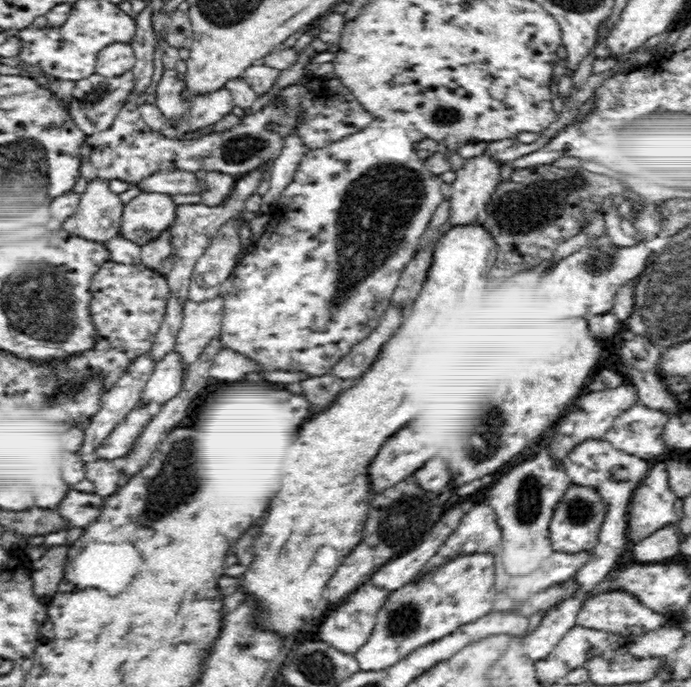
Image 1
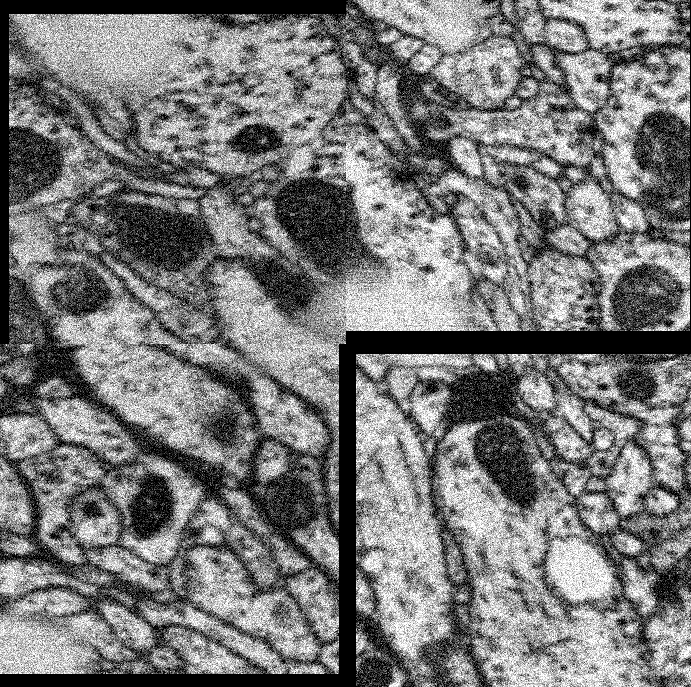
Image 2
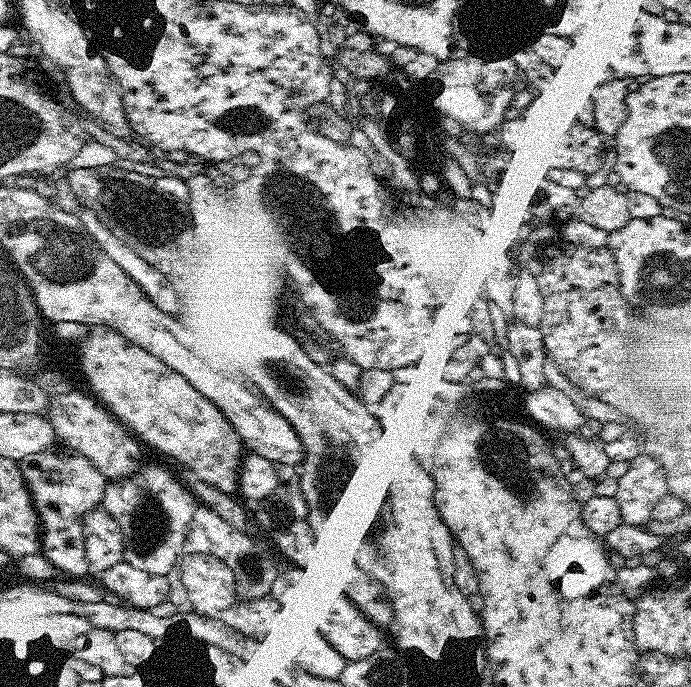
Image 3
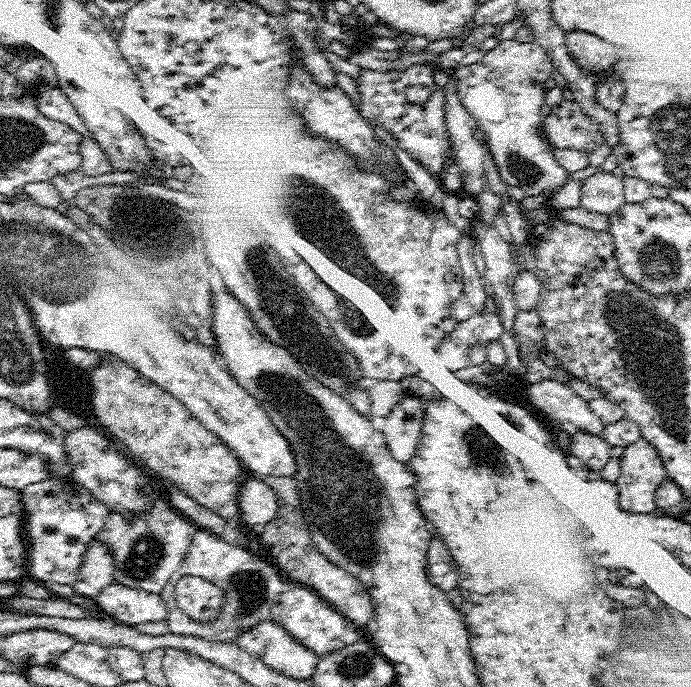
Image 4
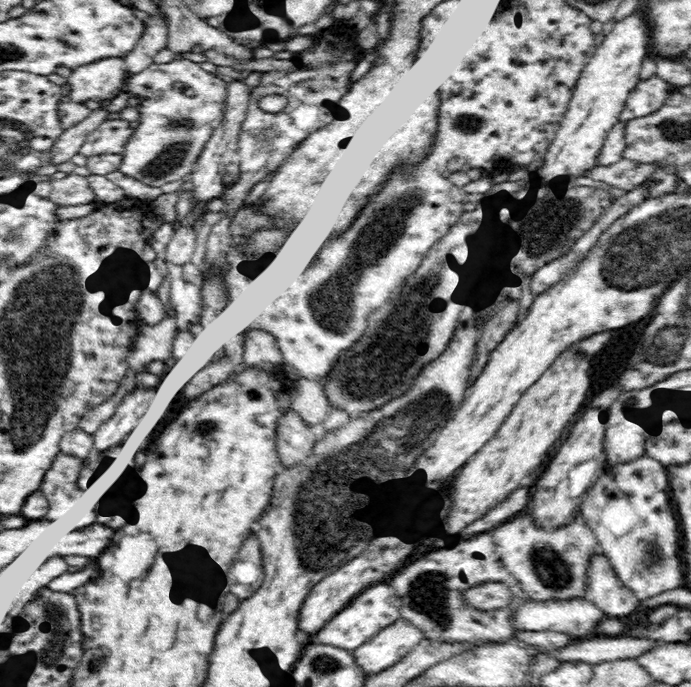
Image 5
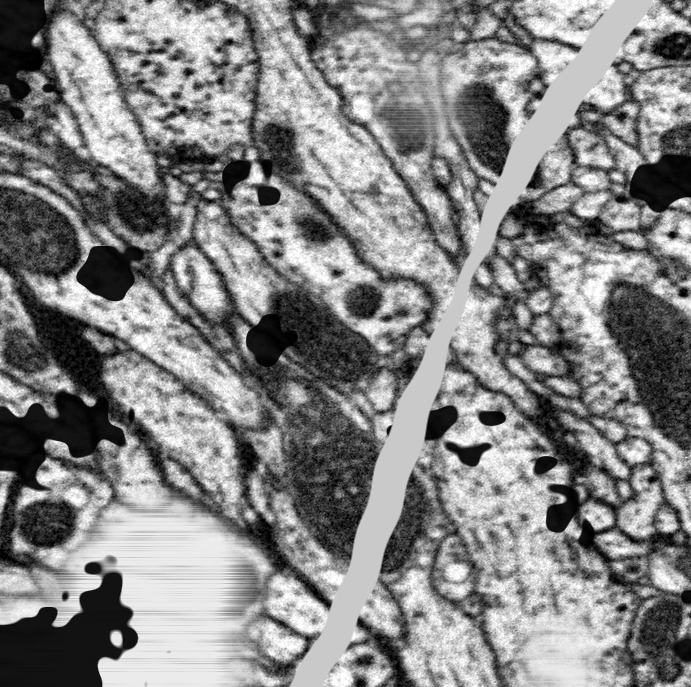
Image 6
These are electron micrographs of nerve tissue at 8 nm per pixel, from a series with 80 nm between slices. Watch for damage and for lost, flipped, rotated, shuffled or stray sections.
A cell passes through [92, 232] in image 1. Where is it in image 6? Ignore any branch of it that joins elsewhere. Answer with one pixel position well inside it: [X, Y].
[620, 214]

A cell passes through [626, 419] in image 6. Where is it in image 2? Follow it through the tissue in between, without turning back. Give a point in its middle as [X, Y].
[648, 389]

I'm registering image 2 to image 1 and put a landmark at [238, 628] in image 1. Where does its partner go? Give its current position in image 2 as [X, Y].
[450, 634]

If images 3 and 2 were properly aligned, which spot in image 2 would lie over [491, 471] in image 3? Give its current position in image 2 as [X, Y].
[486, 458]

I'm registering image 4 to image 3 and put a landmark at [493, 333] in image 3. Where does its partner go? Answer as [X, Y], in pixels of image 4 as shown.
[491, 320]

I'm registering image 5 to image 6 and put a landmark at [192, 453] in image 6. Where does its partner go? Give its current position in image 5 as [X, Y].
[502, 481]

